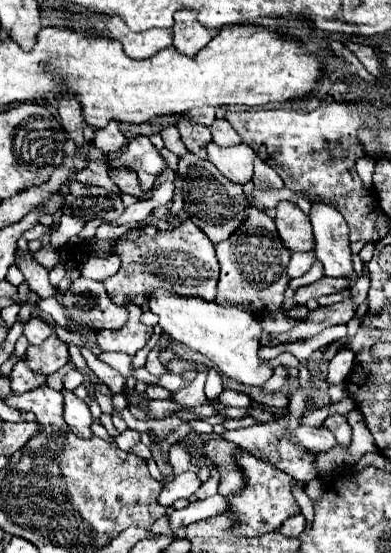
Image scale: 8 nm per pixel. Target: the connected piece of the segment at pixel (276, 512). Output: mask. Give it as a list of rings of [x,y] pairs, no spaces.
[[[247,451],[237,455],[237,463],[241,463],[241,469],[245,471],[245,479],[247,479],[245,491],[239,491],[237,495],[229,497],[229,509],[239,513],[239,517],[241,517],[239,525],[235,527],[237,535],[245,535],[245,537],[263,535],[265,531],[273,531],[273,529],[281,527],[287,517],[291,517],[299,511],[299,505],[293,497],[293,487],[295,487],[297,479],[293,479],[285,471],[277,469],[275,465],[249,455]]]

